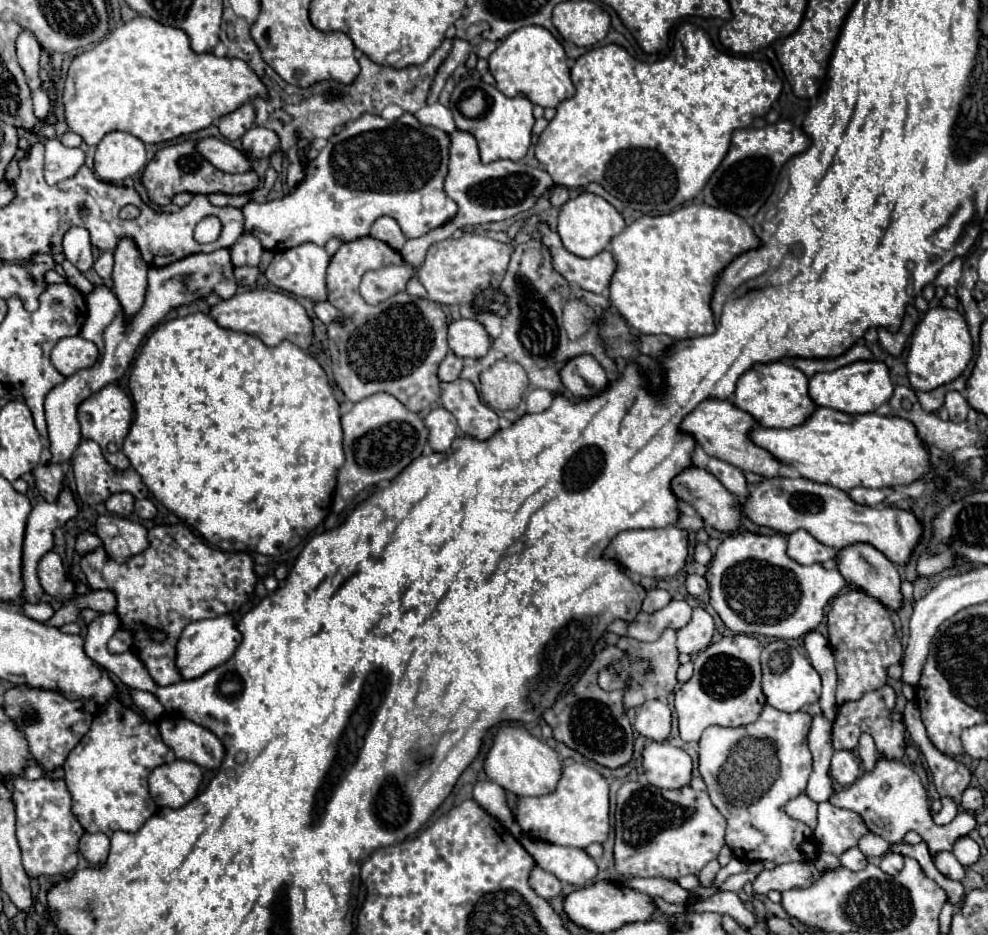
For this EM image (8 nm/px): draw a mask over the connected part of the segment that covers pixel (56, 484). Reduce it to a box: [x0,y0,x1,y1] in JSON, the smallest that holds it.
[34,465,66,503]

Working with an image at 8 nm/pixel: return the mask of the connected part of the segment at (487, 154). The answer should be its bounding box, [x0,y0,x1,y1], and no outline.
[450,85,534,163]

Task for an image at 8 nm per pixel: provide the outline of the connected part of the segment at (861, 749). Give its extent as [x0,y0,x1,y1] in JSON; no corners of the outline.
[858,733,878,771]

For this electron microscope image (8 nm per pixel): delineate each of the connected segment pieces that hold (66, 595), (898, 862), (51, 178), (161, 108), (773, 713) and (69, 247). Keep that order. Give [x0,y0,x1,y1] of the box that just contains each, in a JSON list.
[[38,551,75,601],[880,853,904,875],[44,141,84,185],[62,17,266,145],[698,705,818,865],[64,227,94,273]]

